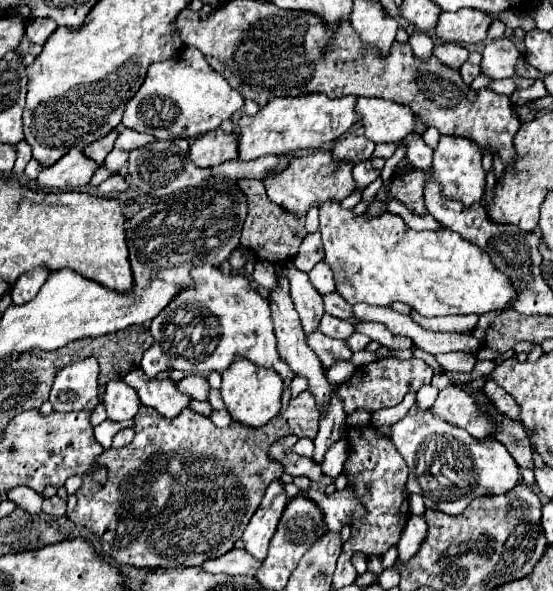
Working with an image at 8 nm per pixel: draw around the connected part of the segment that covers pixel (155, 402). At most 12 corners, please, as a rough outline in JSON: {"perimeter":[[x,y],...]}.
{"perimeter":[[140,368],[124,376],[144,406],[164,418],[194,400],[174,380],[150,378]]}

